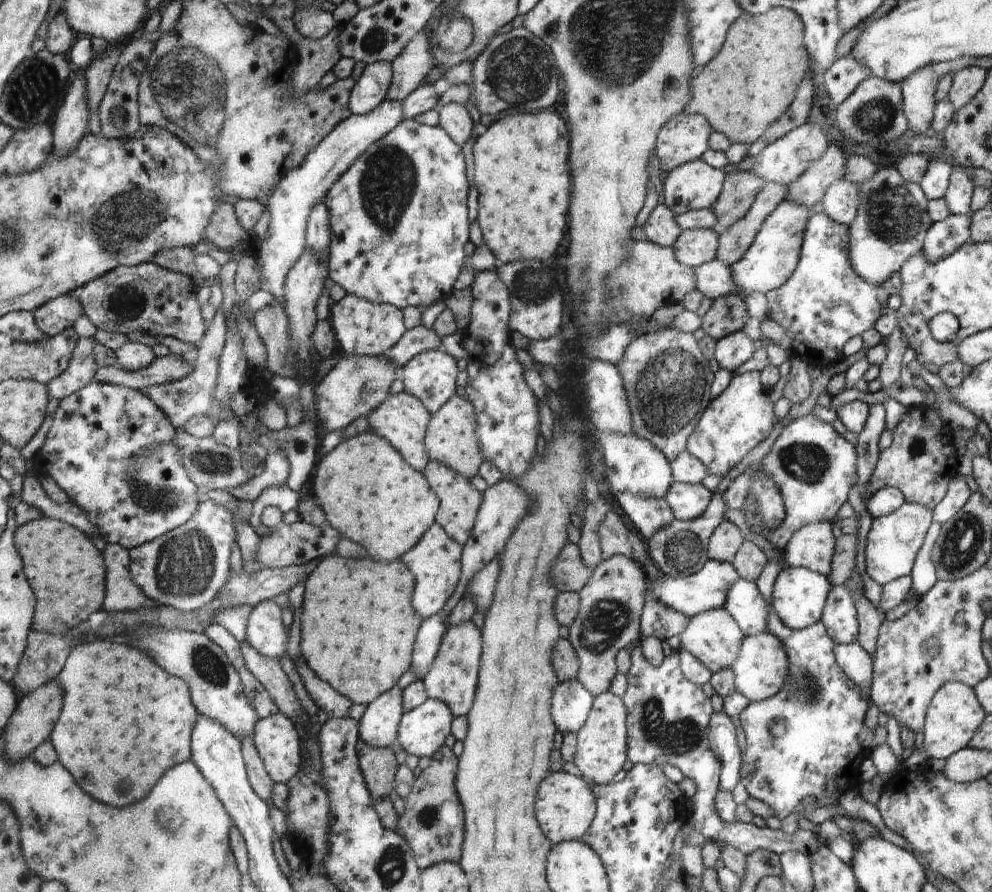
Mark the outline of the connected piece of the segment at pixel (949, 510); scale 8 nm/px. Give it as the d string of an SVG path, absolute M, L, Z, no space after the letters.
M961 474L954 477L949 483L944 500L934 508L934 522L944 525L950 521L950 518L953 518L962 510L971 494L970 487L968 487L964 477Z

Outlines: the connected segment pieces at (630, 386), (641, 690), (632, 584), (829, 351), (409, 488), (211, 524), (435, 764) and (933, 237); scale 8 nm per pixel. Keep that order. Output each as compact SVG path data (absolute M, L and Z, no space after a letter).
M666 328L654 334L642 334L636 340L632 340L626 347L622 360L616 364L621 372L622 382L625 383L625 390L628 392L634 432L638 437L650 442L652 446L657 446L671 463L687 450L688 438L693 435L698 421L715 399L712 395L712 386L716 373L710 369L710 360L704 358L701 349L698 334Z
M641 643L629 648L631 665L627 674L628 688L621 696L626 706L626 728L628 737L628 760L632 764L653 764L664 766L670 764L682 771L682 774L694 780L696 792L691 798L693 811L691 822L706 841L719 844L730 844L748 856L756 850L770 850L781 855L785 852L801 852L809 855L818 852L828 842L821 843L816 832L809 826L802 826L794 834L786 834L782 829L758 827L753 823L740 821L726 822L717 813L714 798L719 790L720 760L710 748L708 728L712 709L711 697L706 696L702 687L692 684L684 678L680 670L678 649L670 656L664 657L660 666L654 666L642 652Z
M614 555L612 558L604 558L593 569L593 576L579 594L581 610L568 628L567 639L579 660L577 681L590 694L598 696L609 690L616 676L617 652L628 648L628 644L632 644L640 634L640 612L646 598L646 580L636 561L628 556Z
M824 213L814 214L814 222L810 222L810 230L806 230L802 254L796 272L792 274L784 286L766 293L769 317L786 330L786 334L794 343L793 353L811 361L820 368L826 368L838 360L842 346L858 334L866 332L874 326L874 322L886 314L882 314L884 302L890 297L900 294L902 281L900 271L894 272L882 284L882 288L870 286L860 278L850 266L848 260L848 226L834 222Z
M371 431L346 437L331 452L319 457L310 489L323 508L327 523L341 536L366 546L368 554L376 562L397 561L412 550L435 523L439 507L439 498L432 492L425 475L412 470L412 466L387 439Z
M204 498L198 514L176 530L131 550L134 582L157 604L196 612L220 598L232 577L236 528L234 512L226 504Z
M442 745L441 750L431 757L431 764L415 778L410 794L406 796L405 811L398 818L396 834L402 836L406 844L410 846L410 852L414 856L414 862L420 870L424 870L440 862L458 862L462 852L462 840L464 840L464 808L461 797L457 791L457 773L460 758L456 757L452 749Z
M950 215L946 220L933 222L925 237L922 252L930 262L938 262L954 254L971 240L969 215Z

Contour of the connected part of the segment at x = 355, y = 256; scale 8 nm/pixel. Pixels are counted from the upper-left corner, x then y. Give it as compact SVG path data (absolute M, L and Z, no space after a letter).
M404 119L390 133L382 137L380 141L374 142L370 148L362 153L360 157L354 161L353 166L332 186L324 199L329 214L330 221L330 246L326 256L328 267L328 279L332 279L334 284L342 286L347 294L353 294L358 298L363 298L371 303L386 303L392 306L408 308L413 306L421 310L427 309L436 301L440 301L444 296L448 296L454 290L454 282L460 274L462 268L462 260L466 256L464 246L470 241L469 237L469 221L468 210L466 206L469 186L466 178L466 166L461 146L446 134L439 126L428 126L420 124L415 120Z

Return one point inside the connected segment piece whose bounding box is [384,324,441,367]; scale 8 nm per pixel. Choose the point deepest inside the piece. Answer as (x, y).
(423, 338)

